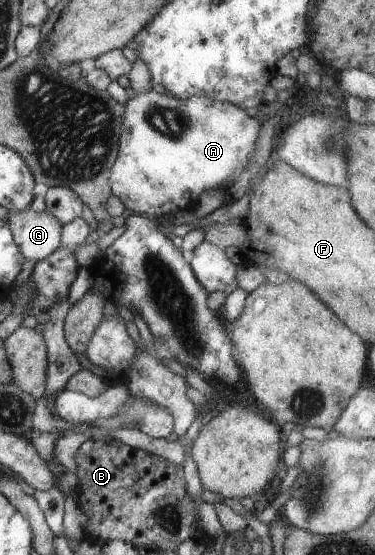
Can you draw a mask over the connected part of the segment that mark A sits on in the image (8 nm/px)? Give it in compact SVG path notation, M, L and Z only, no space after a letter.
M155 91L136 93L125 102L125 113L119 138L117 159L111 168L111 191L127 210L148 218L175 215L177 211L197 208L202 193L213 189L225 191L219 185L227 185L237 179L239 171L249 163L256 147L263 124L246 110L205 95L193 95L179 99L171 94Z

